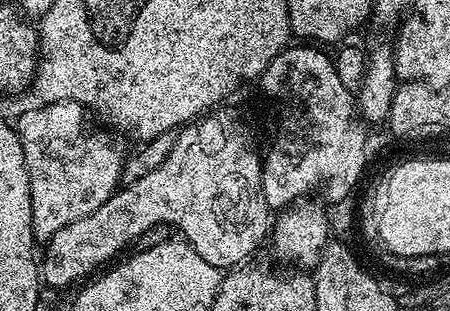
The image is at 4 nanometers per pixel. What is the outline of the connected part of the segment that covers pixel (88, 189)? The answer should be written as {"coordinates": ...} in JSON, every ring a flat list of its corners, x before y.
{"coordinates":[[51,101,37,107,24,110,16,120,16,128,30,176,34,239,45,243,60,227,92,215,116,192,124,154,119,138,109,128,94,129,78,101]]}

